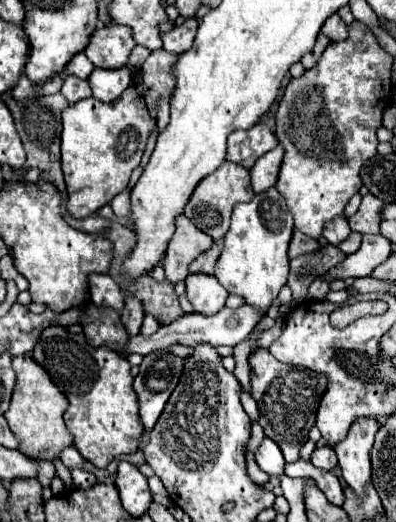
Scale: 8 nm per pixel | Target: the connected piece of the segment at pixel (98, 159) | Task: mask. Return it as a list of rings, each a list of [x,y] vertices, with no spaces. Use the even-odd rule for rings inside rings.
[[[152,51],[140,67],[142,79],[134,81],[116,101],[104,103],[90,97],[62,111],[62,171],[68,189],[68,211],[74,217],[82,219],[96,213],[128,187],[130,175],[140,165],[146,141],[156,127],[158,101],[162,97],[170,99],[174,91],[172,69],[176,61],[176,53]],[[154,73],[164,73],[164,83]]]

